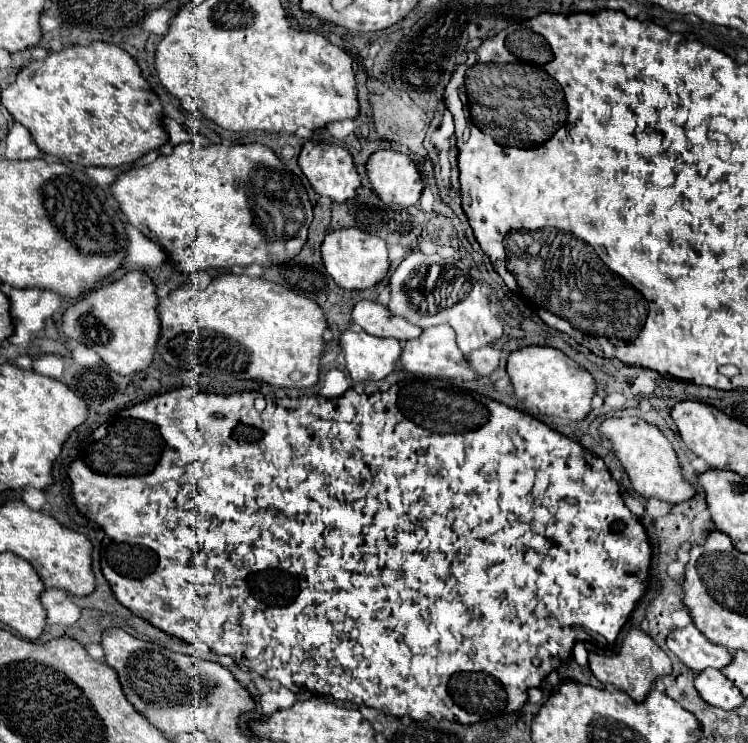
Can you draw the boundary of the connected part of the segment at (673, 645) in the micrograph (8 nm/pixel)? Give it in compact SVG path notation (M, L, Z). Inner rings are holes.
M692 623L682 629L672 629L666 645L678 659L682 659L684 665L694 669L696 673L706 667L722 669L732 659L732 653L726 647L710 643Z

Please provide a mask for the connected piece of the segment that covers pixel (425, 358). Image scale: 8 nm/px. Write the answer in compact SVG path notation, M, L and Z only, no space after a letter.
M448 325L430 327L426 331L422 331L422 335L418 339L406 341L402 347L402 355L400 355L400 367L408 373L420 373L420 375L430 375L430 377L438 377L438 379L444 379L444 377L446 379L462 379L462 381L476 379L476 373L468 367L466 357L456 347L454 331Z

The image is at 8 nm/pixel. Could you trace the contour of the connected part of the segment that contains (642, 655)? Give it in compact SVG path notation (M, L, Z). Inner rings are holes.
M630 629L628 635L624 637L624 643L620 647L620 651L616 655L604 655L604 653L596 653L590 651L588 657L588 665L592 669L592 673L598 677L598 681L606 683L606 685L614 685L616 689L628 693L634 697L634 701L642 701L646 697L646 693L650 691L652 683L662 677L668 675L672 671L672 661L670 657L658 647L658 643L644 633L642 629Z

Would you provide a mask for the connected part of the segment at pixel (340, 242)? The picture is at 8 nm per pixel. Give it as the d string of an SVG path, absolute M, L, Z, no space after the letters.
M344 227L328 233L322 243L322 261L324 261L326 273L342 289L368 289L378 281L382 281L390 267L386 241L356 227Z

